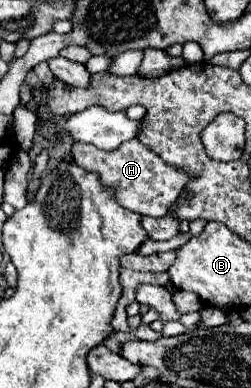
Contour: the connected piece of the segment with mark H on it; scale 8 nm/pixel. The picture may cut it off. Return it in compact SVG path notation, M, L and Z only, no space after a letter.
M136 139L126 141L124 145L120 145L120 149L114 151L100 151L94 145L74 143L72 155L82 169L90 173L98 173L100 183L104 183L104 187L108 187L114 193L116 201L122 207L132 209L140 215L164 217L168 213L168 207L180 195L180 191L188 181L188 175L184 171L166 165L160 157L156 157L156 153L146 149Z

